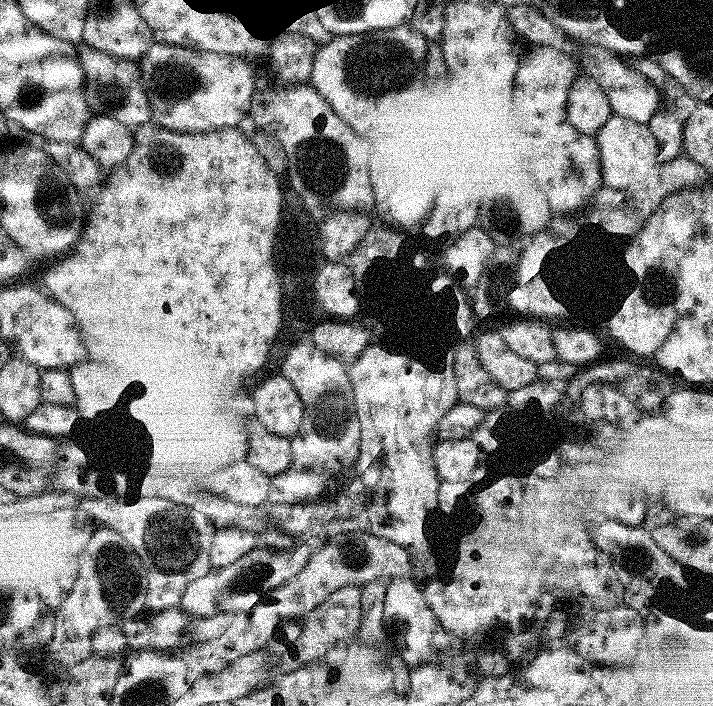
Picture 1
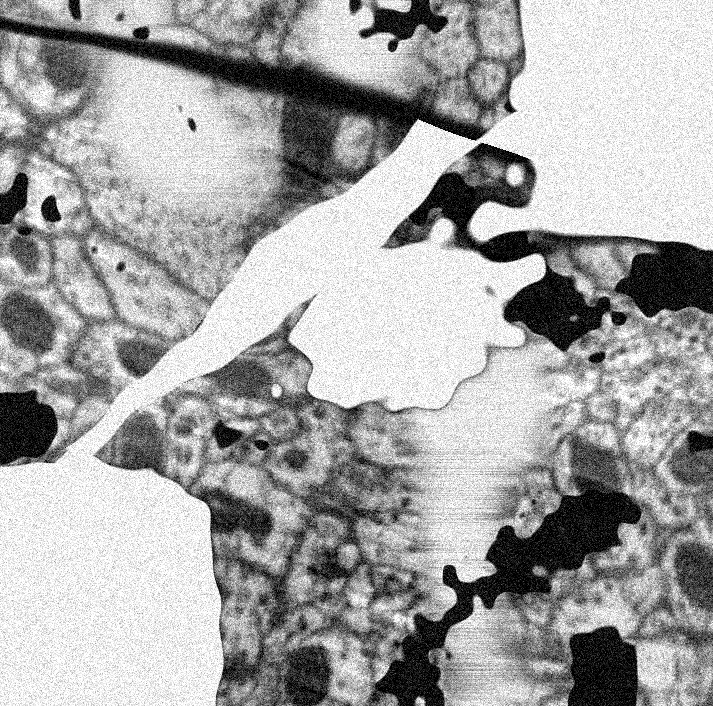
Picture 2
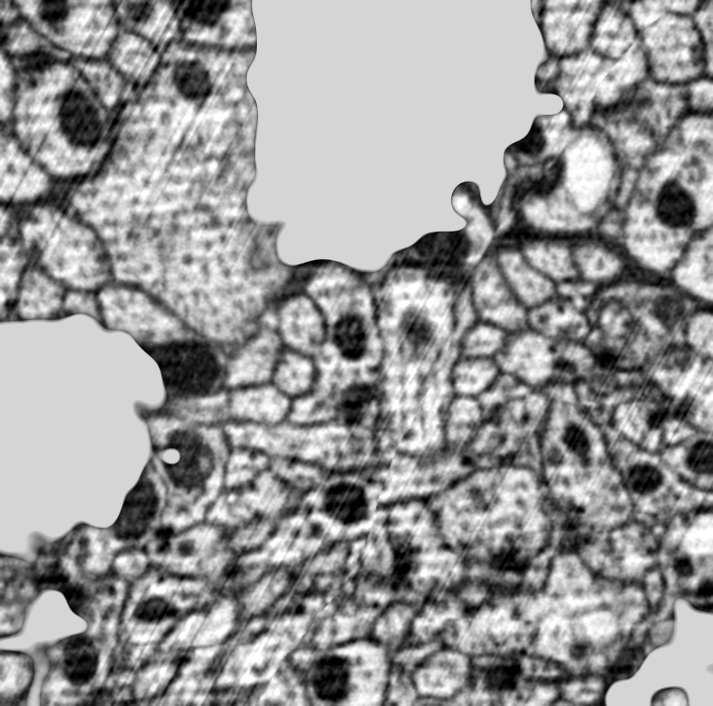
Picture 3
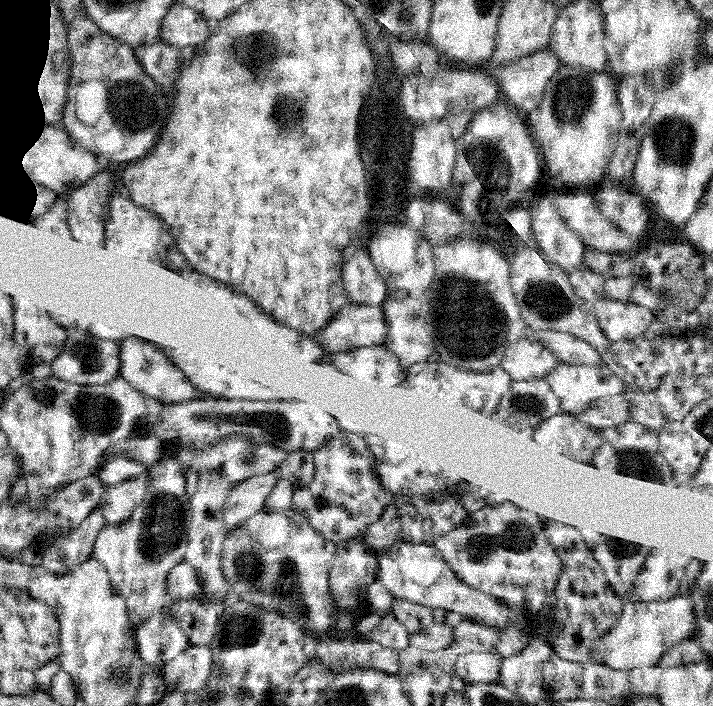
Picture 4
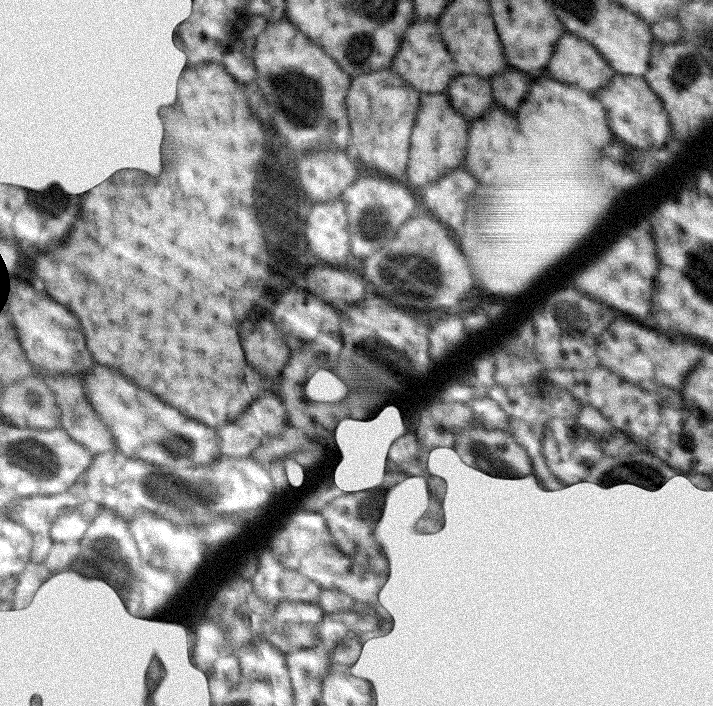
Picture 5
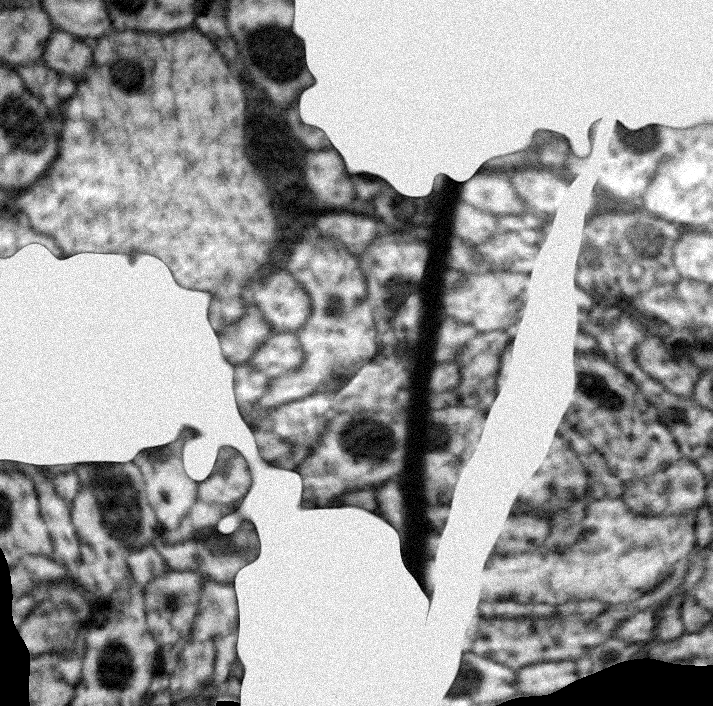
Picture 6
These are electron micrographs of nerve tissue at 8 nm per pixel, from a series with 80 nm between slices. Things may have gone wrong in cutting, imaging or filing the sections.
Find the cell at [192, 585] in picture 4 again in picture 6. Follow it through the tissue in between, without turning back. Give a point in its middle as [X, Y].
[145, 565]

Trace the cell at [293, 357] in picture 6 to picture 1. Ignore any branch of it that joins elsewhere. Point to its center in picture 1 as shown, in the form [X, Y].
[271, 454]

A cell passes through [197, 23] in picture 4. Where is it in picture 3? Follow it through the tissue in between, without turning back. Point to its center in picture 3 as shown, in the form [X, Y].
[132, 55]

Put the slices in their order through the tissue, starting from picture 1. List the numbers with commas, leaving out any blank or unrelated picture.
1, 3, 6, 5, 2, 4

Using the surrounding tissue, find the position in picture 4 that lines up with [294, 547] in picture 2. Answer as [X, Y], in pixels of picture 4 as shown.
[324, 590]

